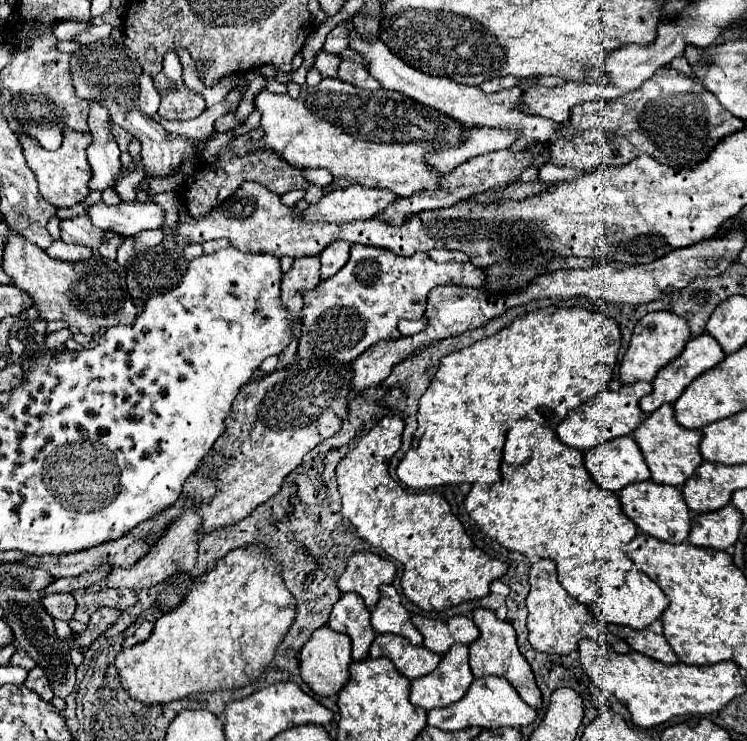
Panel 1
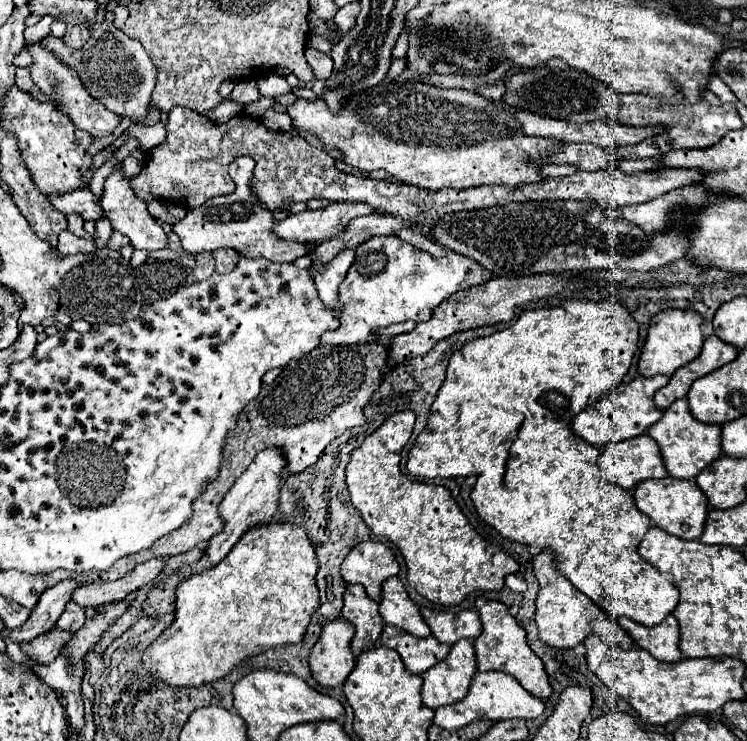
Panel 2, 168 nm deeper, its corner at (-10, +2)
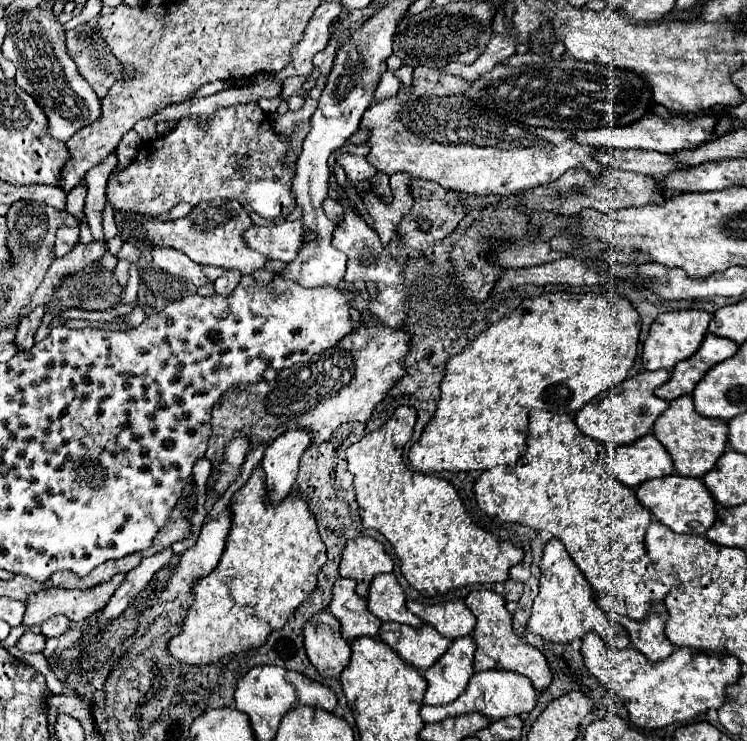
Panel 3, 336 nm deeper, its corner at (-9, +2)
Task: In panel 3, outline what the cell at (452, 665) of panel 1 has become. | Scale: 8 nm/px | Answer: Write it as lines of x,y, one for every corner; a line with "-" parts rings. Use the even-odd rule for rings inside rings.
471,636
455,638
449,650
425,670
423,676
427,680
427,692
423,702
441,706
457,700
473,676
473,654
475,642

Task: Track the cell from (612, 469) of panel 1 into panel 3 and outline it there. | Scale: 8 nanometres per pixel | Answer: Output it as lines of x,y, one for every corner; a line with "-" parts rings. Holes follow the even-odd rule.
647,434
633,444
615,446
607,456
607,472
629,488
673,474
673,460
663,444

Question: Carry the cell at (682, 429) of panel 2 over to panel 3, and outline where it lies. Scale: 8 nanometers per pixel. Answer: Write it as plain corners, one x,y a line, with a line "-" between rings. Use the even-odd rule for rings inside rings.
679,396
679,400
669,402
667,412
659,416
659,420
653,426
653,436
667,448
667,452
673,458
675,472
679,476
693,476
701,478
707,474
719,456
727,448
727,422
713,420
713,418
703,418
701,414
695,412
691,396

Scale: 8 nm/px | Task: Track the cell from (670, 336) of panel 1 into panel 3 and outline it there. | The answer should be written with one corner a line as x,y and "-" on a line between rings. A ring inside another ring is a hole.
681,310
681,312
665,312
655,318
651,324
649,336
643,344
643,366
645,370
673,370
677,362
687,360
697,352
701,346
705,334
707,334
707,324
711,320
709,312
703,310

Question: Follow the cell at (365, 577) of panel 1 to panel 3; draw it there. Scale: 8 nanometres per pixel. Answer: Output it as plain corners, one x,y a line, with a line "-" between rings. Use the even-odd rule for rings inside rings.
359,536
345,544
339,574
357,582
355,590
359,596
369,596
369,584
381,572
393,572
393,560
381,542
369,536

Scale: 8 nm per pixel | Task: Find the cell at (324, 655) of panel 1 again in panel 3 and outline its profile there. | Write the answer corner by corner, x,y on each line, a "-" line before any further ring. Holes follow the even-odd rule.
323,610
305,624
305,650
309,662
323,678
339,678
351,658
351,646
341,636
341,624

